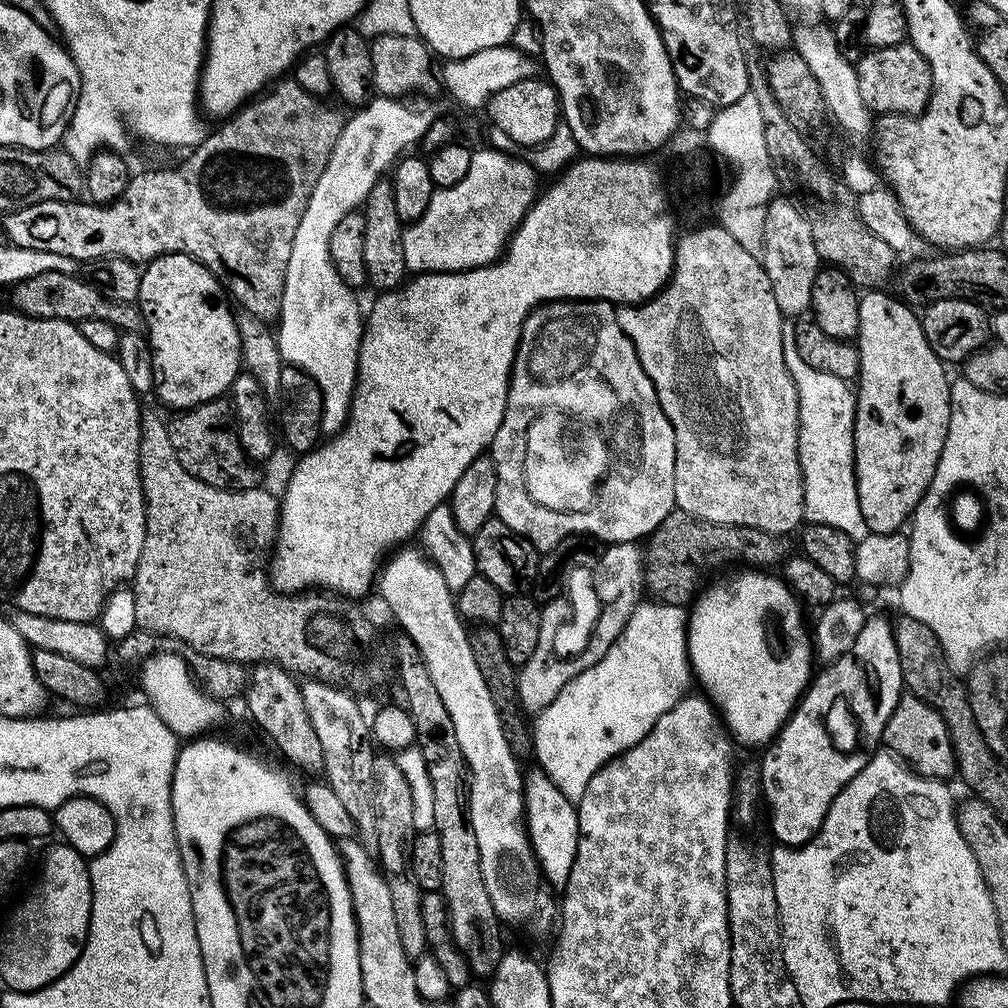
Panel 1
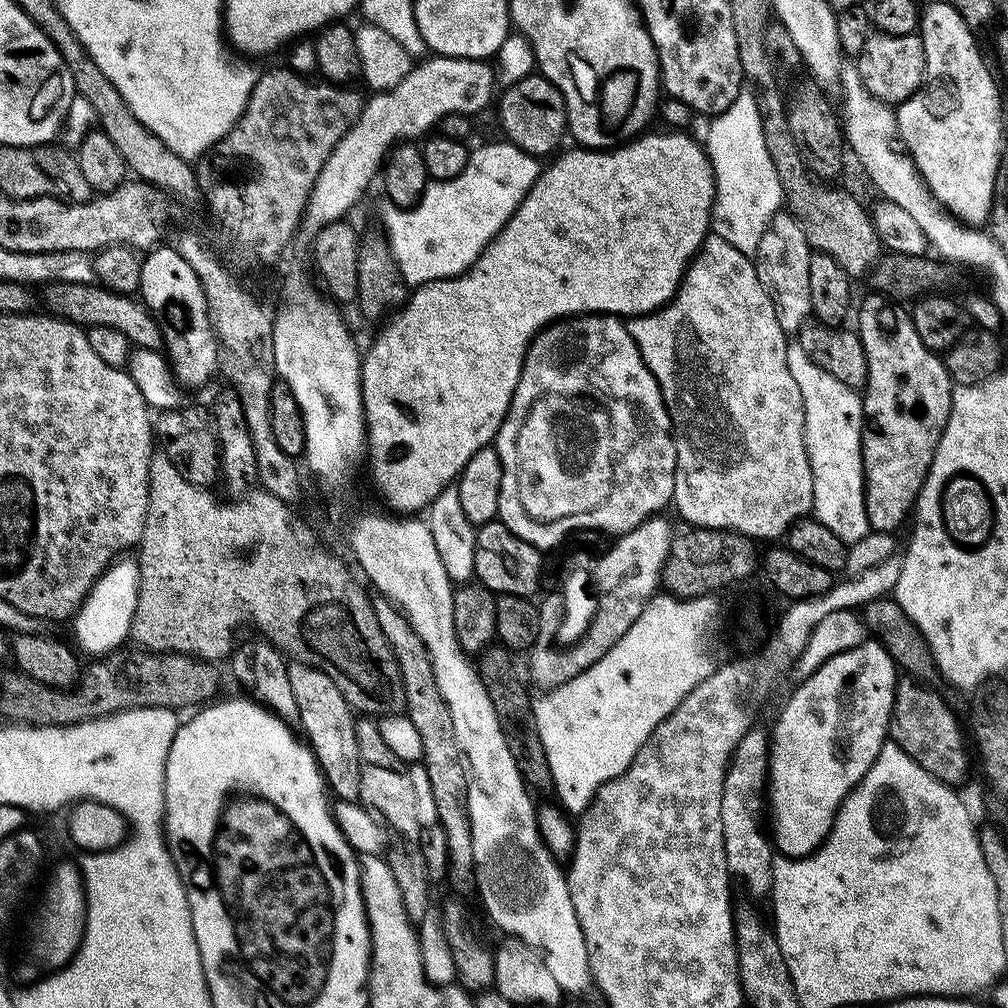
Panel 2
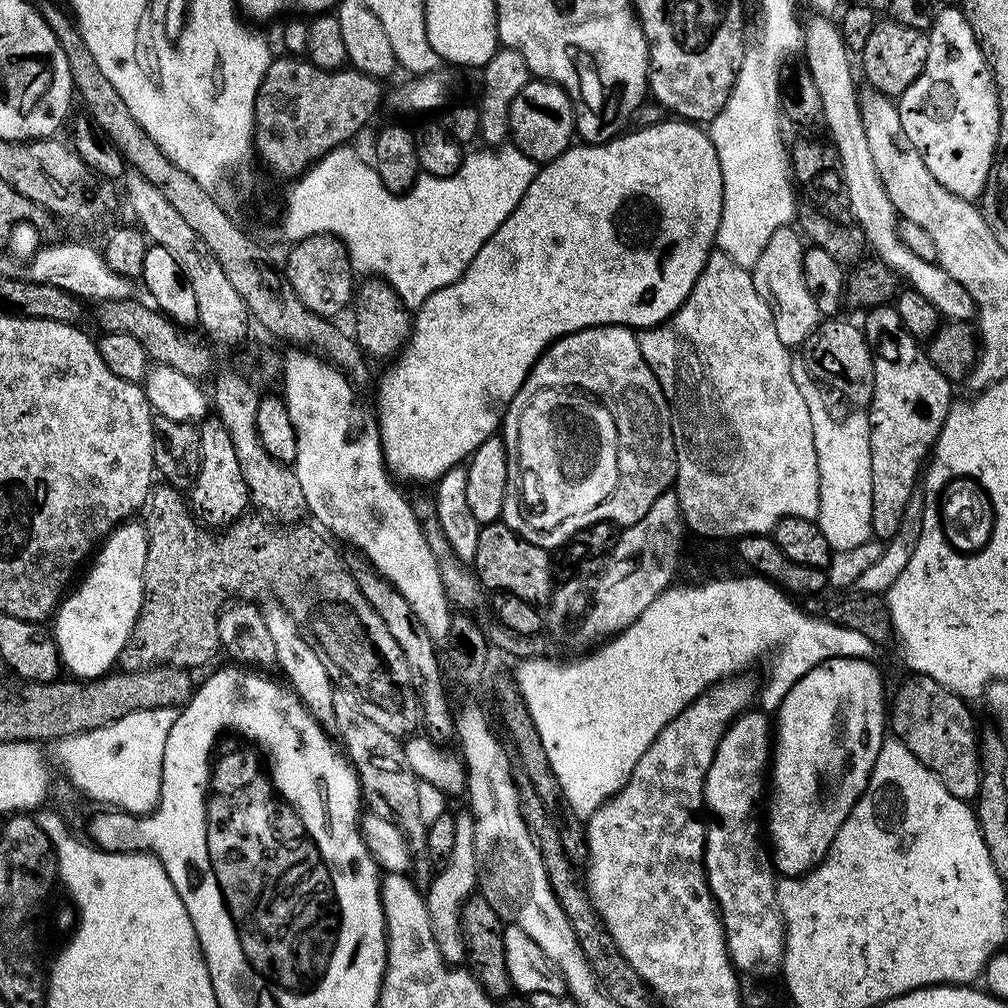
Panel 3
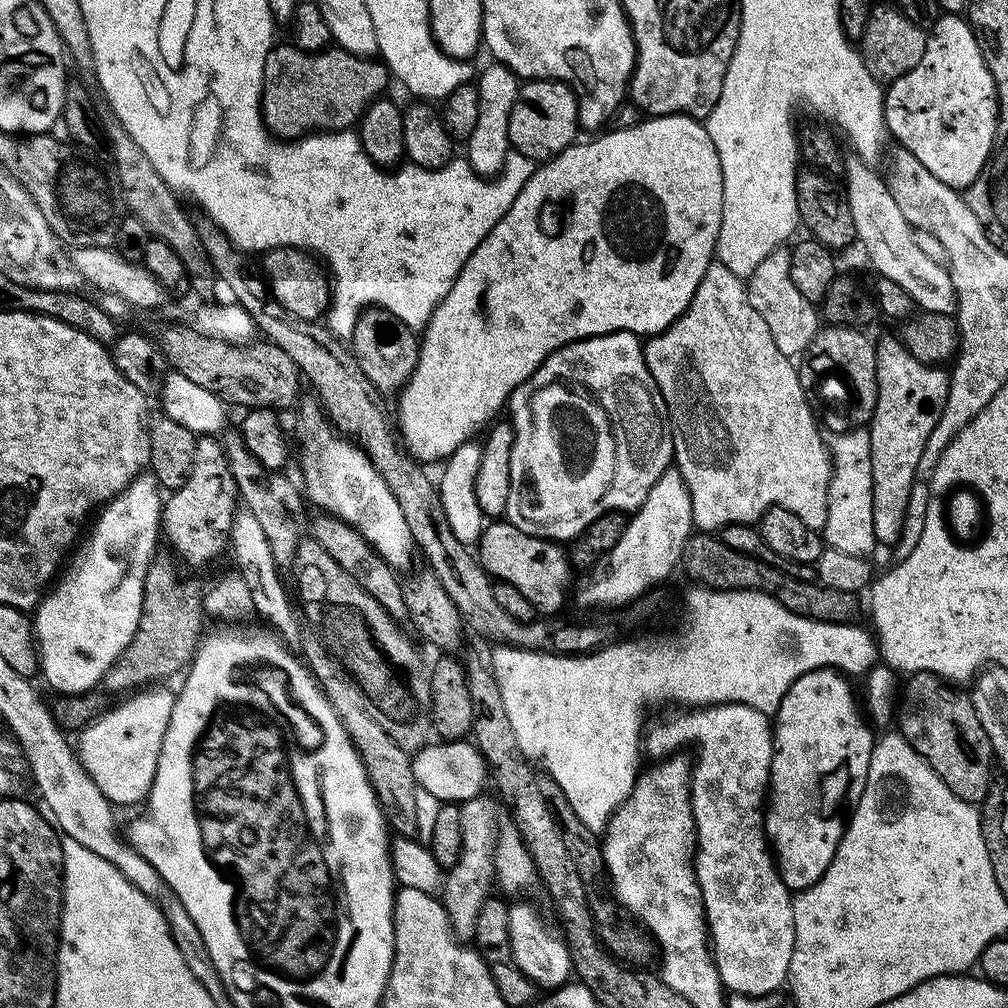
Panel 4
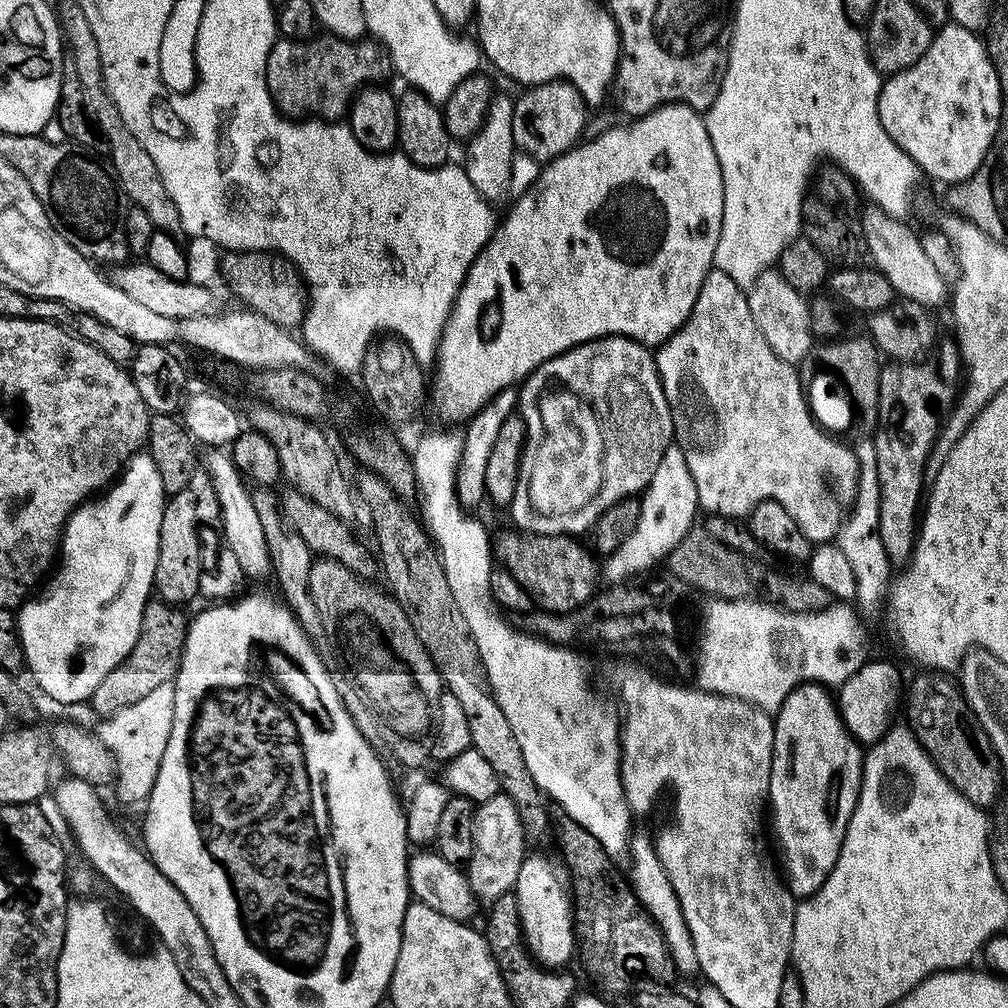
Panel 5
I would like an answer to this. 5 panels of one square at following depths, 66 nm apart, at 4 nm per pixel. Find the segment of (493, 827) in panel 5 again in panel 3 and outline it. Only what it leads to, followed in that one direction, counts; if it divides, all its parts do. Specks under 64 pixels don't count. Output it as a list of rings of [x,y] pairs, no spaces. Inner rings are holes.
[[[457,811],[456,833],[454,834],[454,850],[443,865],[444,868],[432,880],[432,885],[426,888],[430,926],[434,934],[434,942],[438,942],[438,950],[449,966],[456,966],[465,959],[466,941],[464,931],[460,929],[460,913],[469,896],[478,888],[478,865],[476,862],[476,825],[471,811]]]

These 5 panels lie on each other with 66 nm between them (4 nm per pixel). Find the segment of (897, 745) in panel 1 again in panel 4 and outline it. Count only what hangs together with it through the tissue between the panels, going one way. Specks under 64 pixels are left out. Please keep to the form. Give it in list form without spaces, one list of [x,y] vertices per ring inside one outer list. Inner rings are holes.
[[[927,672],[909,675],[907,680],[908,685],[905,688],[903,685],[902,695],[898,700],[899,735],[904,736],[906,742],[914,746],[914,750],[918,750],[918,754],[928,763],[930,770],[934,770],[934,774],[938,774],[938,778],[942,778],[942,782],[950,786],[952,793],[962,798],[962,802],[977,806],[983,804],[994,779],[994,753],[986,730],[982,730],[982,722],[978,722],[971,695],[967,691],[959,692],[958,689],[952,688],[956,686],[949,681]]]

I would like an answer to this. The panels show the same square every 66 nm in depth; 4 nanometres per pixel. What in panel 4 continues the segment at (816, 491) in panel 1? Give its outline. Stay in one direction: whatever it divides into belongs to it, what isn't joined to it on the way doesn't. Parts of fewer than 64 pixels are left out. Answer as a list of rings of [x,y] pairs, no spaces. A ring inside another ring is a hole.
[[[856,426],[851,429],[853,432],[840,432],[837,436],[828,436],[826,443],[829,452],[832,454],[832,481],[828,487],[828,517],[822,529],[822,535],[826,541],[827,547],[834,550],[842,550],[842,554],[854,554],[855,556],[867,557],[868,551],[874,548],[872,538],[872,463],[870,462],[870,434],[868,428],[864,426]]]

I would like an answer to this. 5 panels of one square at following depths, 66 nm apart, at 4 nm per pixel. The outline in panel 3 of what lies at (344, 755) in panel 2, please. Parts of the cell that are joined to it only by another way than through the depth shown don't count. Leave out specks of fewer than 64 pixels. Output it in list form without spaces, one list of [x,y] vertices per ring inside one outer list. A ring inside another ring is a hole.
[[[269,602],[268,605],[263,605],[262,611],[266,627],[270,630],[271,639],[275,645],[276,664],[284,671],[284,676],[288,679],[287,687],[314,719],[320,721],[321,725],[331,725],[334,721],[334,698],[332,697],[334,685],[330,676],[326,674],[326,666],[318,662],[318,654],[314,654],[312,646],[306,642],[306,638],[300,633],[300,628],[282,605]]]

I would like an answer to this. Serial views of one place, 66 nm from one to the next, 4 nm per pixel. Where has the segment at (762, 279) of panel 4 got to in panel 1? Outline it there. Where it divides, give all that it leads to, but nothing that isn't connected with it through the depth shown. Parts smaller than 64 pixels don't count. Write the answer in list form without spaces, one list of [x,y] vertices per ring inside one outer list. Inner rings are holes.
[[[784,194],[772,197],[768,204],[768,213],[764,219],[764,251],[762,263],[770,278],[778,310],[785,317],[799,318],[811,309],[811,291],[814,288],[815,276],[822,269],[822,261],[814,246],[810,222],[803,211]]]

